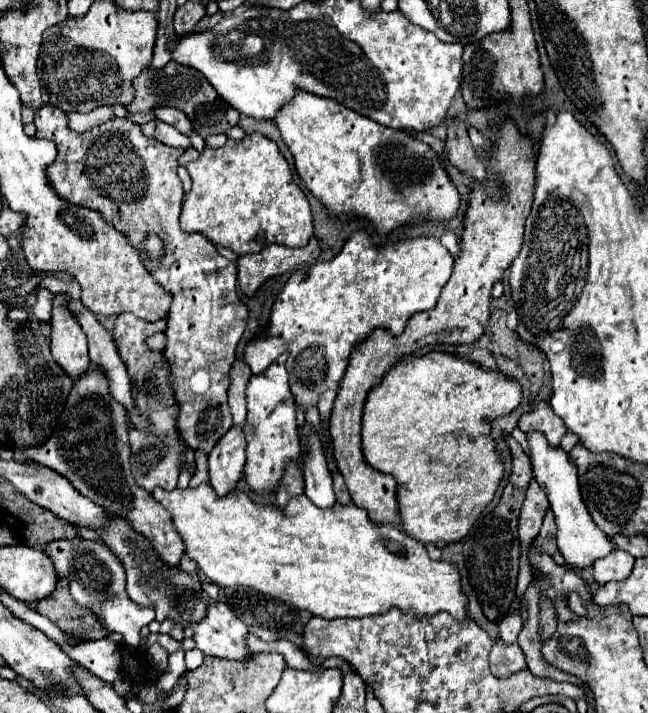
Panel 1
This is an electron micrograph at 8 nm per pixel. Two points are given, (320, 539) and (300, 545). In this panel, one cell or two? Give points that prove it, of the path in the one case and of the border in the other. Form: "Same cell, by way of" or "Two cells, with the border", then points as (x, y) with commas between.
Same cell, by way of (313, 549)

